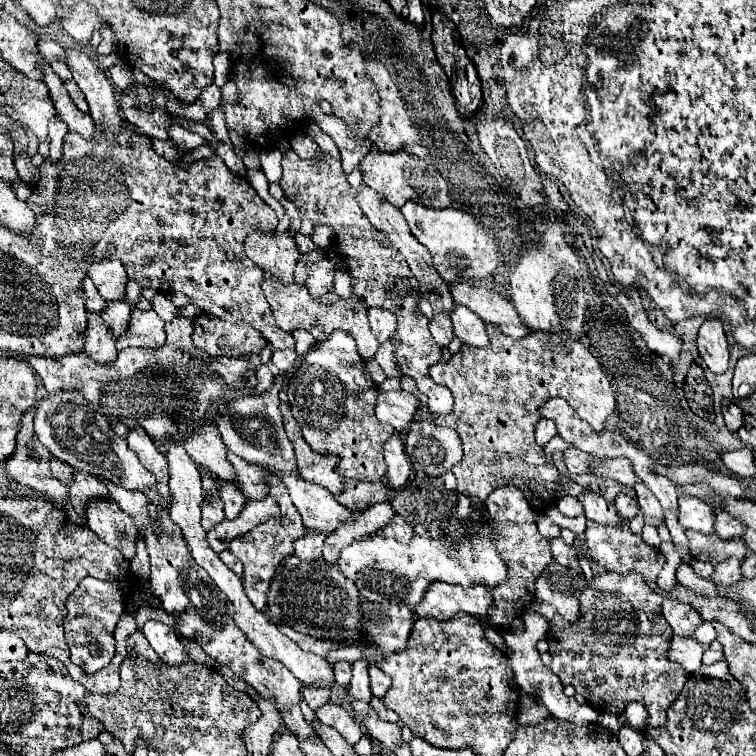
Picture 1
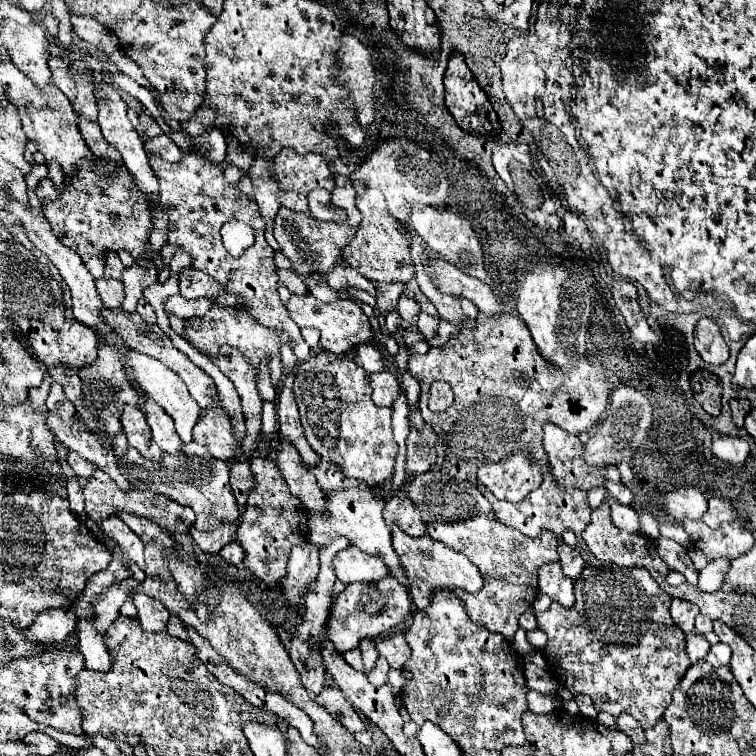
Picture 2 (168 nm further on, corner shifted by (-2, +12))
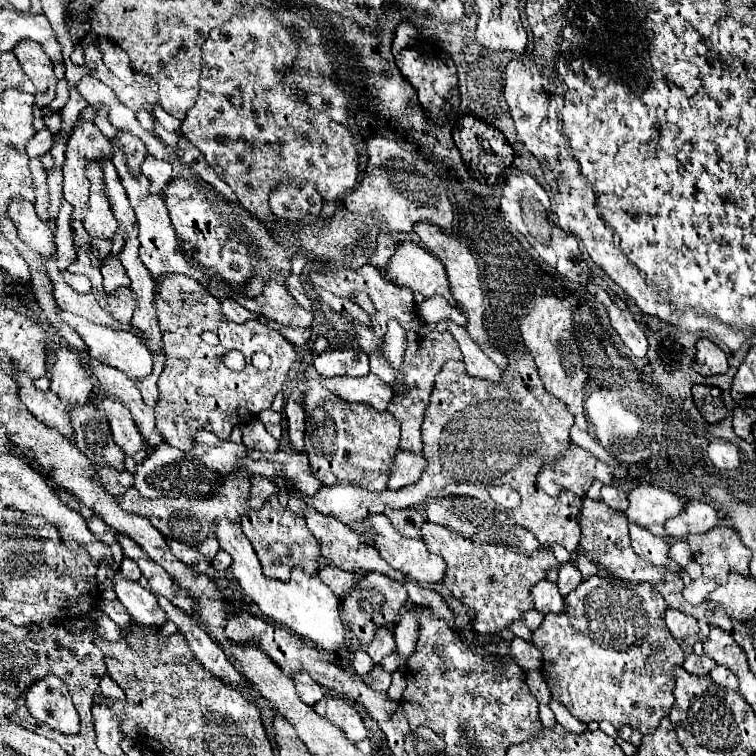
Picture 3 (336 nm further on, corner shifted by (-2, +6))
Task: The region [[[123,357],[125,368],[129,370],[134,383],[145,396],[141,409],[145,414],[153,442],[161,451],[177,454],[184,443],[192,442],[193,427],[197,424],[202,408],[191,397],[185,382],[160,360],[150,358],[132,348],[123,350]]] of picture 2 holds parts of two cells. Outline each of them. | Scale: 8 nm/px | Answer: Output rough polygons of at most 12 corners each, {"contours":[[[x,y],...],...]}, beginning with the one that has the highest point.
{"contours":[[[123,350],[141,393],[171,416],[192,442],[202,408],[185,382],[160,360]],[[146,396],[141,409],[151,438],[172,455],[184,443],[171,416]]]}

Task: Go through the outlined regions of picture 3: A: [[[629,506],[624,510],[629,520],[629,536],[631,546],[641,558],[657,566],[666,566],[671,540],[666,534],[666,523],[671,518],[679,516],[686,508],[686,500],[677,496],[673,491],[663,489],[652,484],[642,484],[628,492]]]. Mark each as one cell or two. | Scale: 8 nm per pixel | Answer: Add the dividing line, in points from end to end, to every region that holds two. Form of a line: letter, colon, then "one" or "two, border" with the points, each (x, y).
A: two, border (629, 521), (635, 521), (652, 533), (667, 538)

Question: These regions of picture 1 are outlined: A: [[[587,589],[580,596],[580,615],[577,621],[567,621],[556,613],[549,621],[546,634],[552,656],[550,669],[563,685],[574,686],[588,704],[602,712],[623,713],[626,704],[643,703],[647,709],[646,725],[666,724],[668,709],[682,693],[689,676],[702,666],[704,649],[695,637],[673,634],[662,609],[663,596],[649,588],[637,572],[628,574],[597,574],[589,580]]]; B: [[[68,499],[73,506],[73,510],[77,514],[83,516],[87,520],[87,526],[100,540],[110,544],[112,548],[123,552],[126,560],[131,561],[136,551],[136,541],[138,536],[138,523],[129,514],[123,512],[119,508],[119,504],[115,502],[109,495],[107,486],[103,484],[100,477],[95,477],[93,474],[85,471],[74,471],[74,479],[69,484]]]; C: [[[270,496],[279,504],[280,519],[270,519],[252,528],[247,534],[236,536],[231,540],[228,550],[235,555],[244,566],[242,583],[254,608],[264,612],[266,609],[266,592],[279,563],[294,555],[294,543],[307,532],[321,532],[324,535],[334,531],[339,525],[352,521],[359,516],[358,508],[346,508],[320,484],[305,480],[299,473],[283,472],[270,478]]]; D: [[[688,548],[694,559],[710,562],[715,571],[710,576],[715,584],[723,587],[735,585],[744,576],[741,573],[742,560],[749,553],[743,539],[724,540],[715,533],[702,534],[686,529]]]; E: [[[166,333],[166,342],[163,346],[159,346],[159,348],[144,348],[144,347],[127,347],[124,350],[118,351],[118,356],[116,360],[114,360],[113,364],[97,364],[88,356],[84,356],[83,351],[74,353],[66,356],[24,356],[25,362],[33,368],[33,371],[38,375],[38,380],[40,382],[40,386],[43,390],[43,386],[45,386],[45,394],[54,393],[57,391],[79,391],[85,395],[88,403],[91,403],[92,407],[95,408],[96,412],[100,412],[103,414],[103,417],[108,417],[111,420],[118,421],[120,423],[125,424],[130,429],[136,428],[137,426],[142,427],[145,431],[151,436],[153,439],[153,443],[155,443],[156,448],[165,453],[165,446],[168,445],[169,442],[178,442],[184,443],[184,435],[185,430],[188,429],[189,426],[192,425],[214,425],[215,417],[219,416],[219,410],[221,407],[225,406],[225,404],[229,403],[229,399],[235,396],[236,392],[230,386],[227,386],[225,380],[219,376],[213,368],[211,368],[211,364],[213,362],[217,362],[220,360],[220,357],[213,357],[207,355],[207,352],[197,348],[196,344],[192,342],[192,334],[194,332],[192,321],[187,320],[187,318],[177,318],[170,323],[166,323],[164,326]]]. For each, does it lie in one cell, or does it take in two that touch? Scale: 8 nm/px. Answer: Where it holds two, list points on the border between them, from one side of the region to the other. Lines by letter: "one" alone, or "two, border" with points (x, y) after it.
A: two, border (673, 634), (668, 640), (665, 653), (672, 661), (678, 663), (690, 674)
B: two, border (109, 497), (92, 498), (84, 507), (84, 514)
C: two, border (278, 475), (280, 482), (289, 494), (290, 500), (302, 520), (303, 526), (308, 531)
D: two, border (741, 561), (735, 556), (729, 556), (714, 567)
E: one

